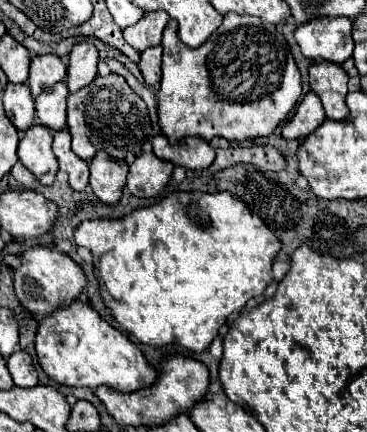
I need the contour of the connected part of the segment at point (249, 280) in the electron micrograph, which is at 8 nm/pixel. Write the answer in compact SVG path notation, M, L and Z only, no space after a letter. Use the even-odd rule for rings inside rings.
M172 192L168 194L164 200L160 200L158 204L150 206L150 208L138 208L134 210L132 214L120 218L120 220L84 220L76 232L74 232L74 238L76 238L76 244L78 246L84 246L92 252L92 258L94 258L94 272L96 272L96 278L100 282L100 292L102 292L102 298L106 302L106 306L110 308L112 316L118 320L118 324L130 332L132 336L136 336L136 340L140 344L148 344L148 346L166 346L166 344L180 344L184 346L186 350L190 352L204 352L212 340L218 336L220 332L220 326L228 320L228 316L240 308L244 308L244 304L250 300L250 298L256 298L256 296L262 296L266 286L274 282L274 276L272 276L272 262L276 258L276 254L280 252L280 240L278 236L274 236L274 232L264 224L262 218L254 216L244 202L240 202L234 194L230 192L214 192L214 194L204 194L204 192Z

